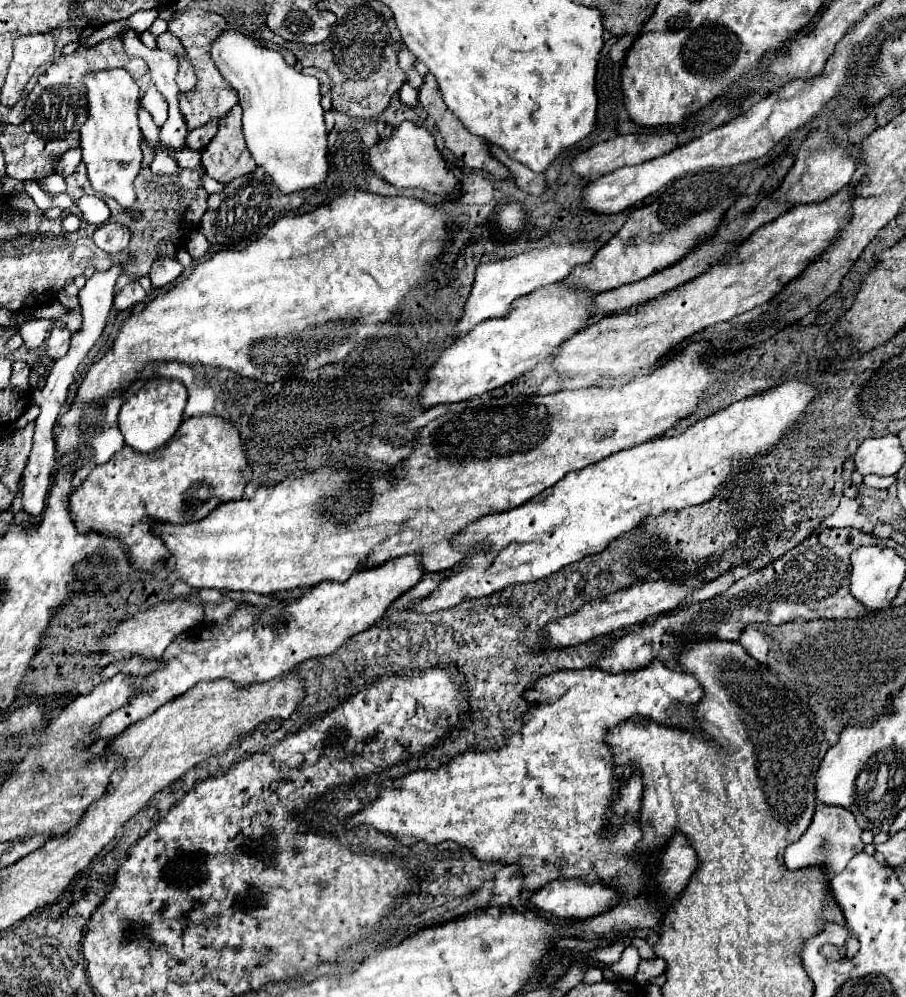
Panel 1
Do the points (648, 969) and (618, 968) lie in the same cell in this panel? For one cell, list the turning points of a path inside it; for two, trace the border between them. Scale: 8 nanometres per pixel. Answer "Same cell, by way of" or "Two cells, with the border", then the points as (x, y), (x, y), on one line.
Two cells, with the border (634, 981), (635, 976), (637, 975), (637, 970), (640, 961), (642, 960)

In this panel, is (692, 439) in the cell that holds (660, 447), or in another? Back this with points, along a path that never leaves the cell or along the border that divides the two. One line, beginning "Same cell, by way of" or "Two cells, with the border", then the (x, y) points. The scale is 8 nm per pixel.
Same cell, by way of (676, 447)

